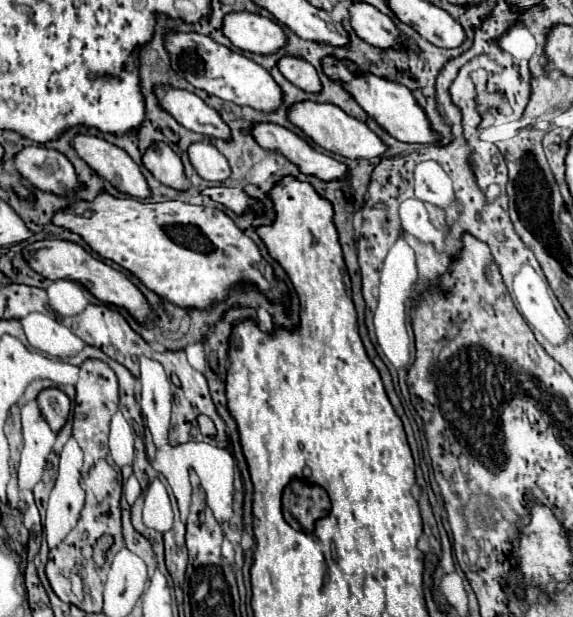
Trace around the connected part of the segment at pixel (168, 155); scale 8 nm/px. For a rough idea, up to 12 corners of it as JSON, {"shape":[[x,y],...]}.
{"shape":[[154,145],[144,167],[178,191],[188,189],[184,165],[168,145]]}

